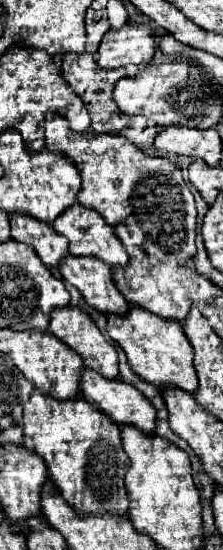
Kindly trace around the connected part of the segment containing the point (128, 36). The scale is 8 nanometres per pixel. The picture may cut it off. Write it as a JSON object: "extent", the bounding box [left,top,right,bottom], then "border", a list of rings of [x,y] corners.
{"extent":[97,23,157,69],"border":[[[125,23],[121,29],[111,29],[97,51],[101,69],[119,69],[129,63],[147,65],[155,53],[157,31],[137,23]]]}

